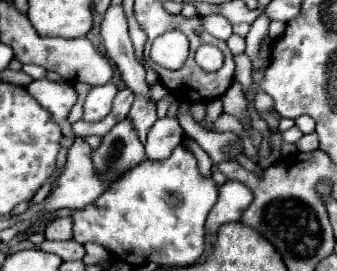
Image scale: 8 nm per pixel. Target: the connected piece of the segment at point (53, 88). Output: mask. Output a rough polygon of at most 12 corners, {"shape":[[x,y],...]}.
{"shape":[[48,79],[26,89],[70,135],[68,113],[76,103],[74,87]]}

